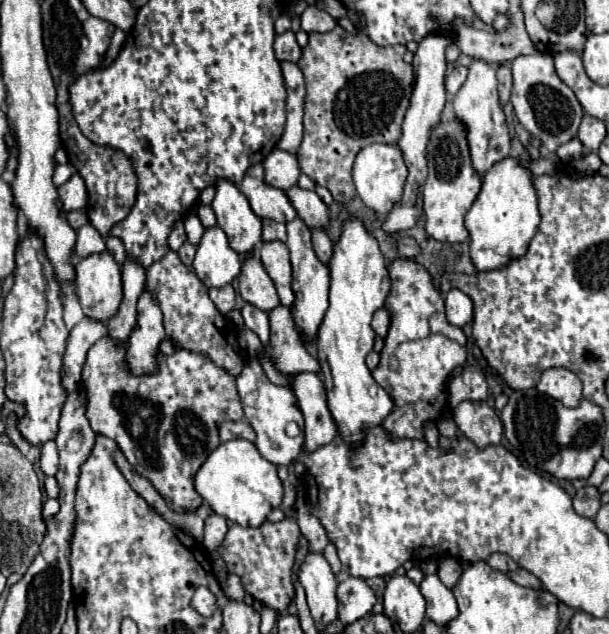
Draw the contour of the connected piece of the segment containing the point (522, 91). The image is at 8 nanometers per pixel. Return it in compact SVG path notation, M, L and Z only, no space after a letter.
M535 52L531 56L519 56L513 60L513 92L511 92L511 104L515 108L515 114L521 122L521 126L535 138L541 140L541 158L537 164L531 164L529 170L535 176L543 174L553 174L559 166L561 160L557 158L557 148L571 138L577 136L581 118L583 118L583 108L579 106L573 90L563 84L553 68L553 58L549 54Z

